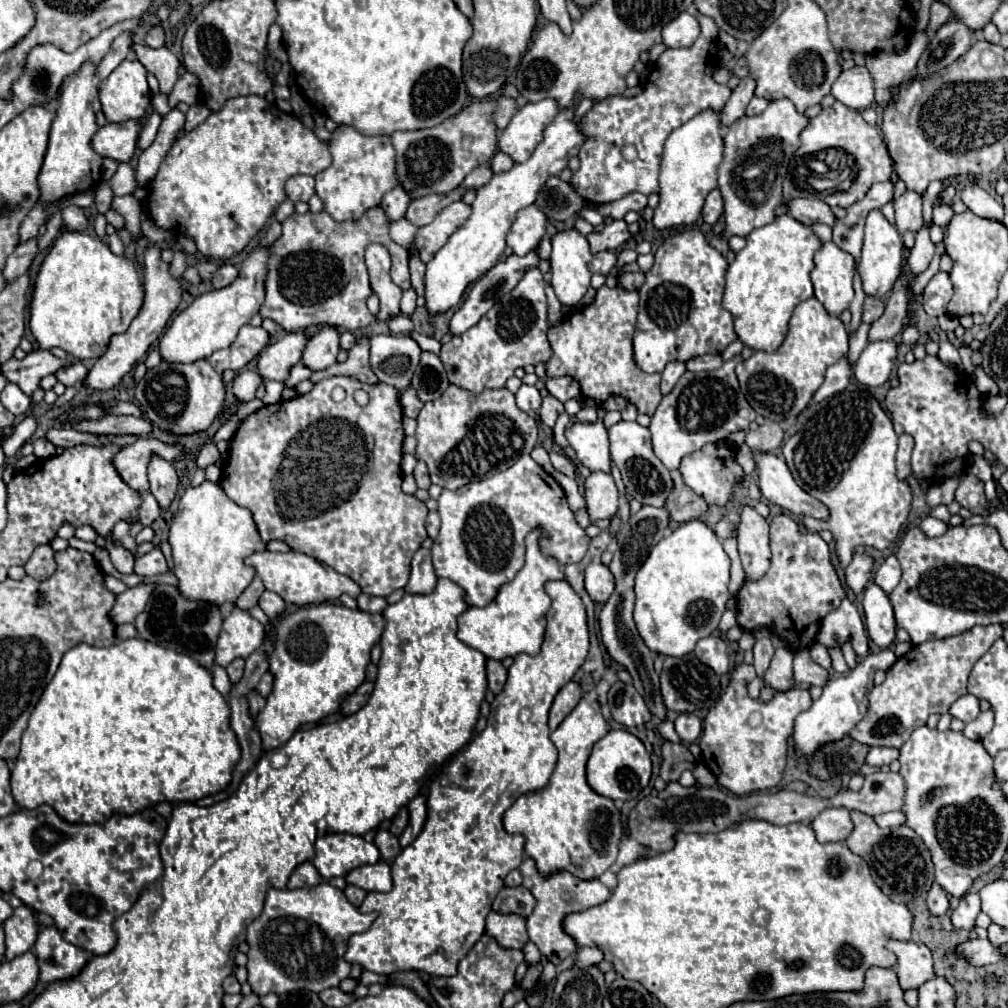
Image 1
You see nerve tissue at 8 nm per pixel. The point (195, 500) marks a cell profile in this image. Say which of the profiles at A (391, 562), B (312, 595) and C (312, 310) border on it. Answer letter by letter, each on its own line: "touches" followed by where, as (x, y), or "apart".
A: touches (243, 507)
B: touches (250, 555)
C: apart

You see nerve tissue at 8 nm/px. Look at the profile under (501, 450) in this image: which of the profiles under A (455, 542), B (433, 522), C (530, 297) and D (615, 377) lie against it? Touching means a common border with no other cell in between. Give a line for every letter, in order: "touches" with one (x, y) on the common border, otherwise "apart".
A: touches (488, 477)
B: apart
C: touches (471, 391)
D: apart

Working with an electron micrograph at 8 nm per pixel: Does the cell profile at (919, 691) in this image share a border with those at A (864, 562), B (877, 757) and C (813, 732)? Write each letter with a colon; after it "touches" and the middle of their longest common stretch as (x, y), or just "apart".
A: apart
B: touches (884, 746)
C: touches (865, 712)

